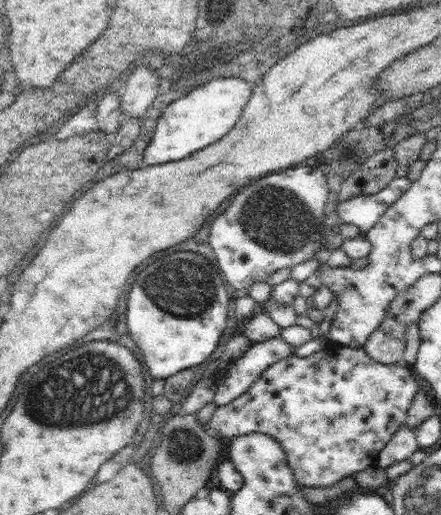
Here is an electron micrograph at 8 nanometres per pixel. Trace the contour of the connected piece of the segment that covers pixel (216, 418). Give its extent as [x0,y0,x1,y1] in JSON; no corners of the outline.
[206,339,420,488]

